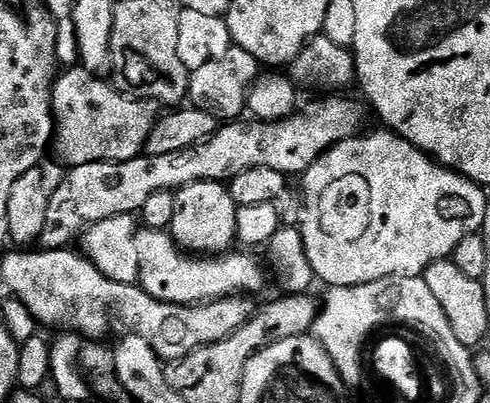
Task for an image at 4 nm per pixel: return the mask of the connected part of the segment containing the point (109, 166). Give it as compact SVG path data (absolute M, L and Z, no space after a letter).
M328 95L325 101L312 101L304 110L301 108L280 121L237 119L221 124L212 137L171 155L141 155L129 161L73 165L51 190L39 248L71 246L84 230L102 219L123 213L139 214L146 199L160 190L177 191L198 181L227 183L234 175L250 171L250 167L274 167L274 171L285 175L302 175L331 145L365 128L365 106L344 96L348 95Z

